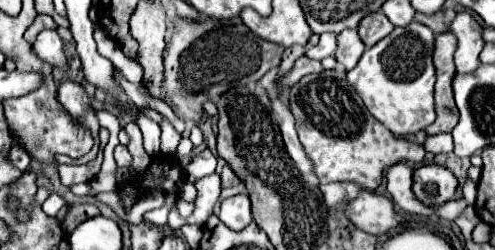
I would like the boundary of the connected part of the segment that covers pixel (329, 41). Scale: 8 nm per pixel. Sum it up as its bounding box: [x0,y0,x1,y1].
[305,32,337,60]

